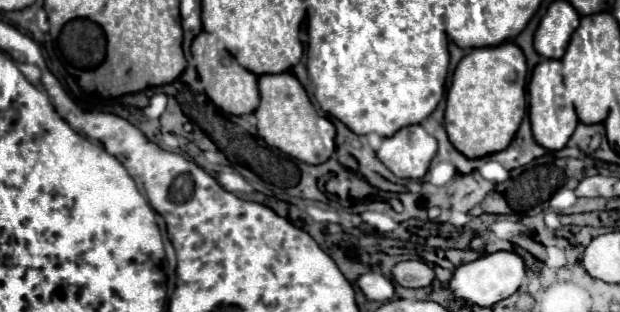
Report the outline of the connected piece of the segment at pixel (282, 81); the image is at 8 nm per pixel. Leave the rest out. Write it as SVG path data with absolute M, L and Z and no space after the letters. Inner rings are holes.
M282 72L282 74L266 74L258 78L258 88L260 88L260 106L256 108L256 118L258 118L258 134L260 138L272 146L282 150L284 154L302 160L306 164L322 164L326 162L328 150L324 148L320 136L318 136L318 114L302 88L302 84L296 80L294 74Z

